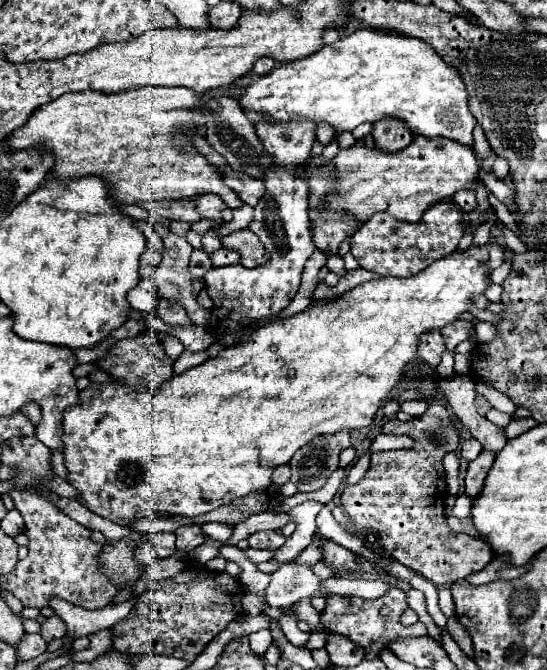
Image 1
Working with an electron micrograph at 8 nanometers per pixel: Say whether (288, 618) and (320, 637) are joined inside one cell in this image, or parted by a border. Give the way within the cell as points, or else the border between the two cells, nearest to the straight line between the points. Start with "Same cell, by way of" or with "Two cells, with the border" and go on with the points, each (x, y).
Two cells, with the border (303, 647), (303, 645), (309, 640), (310, 634)

